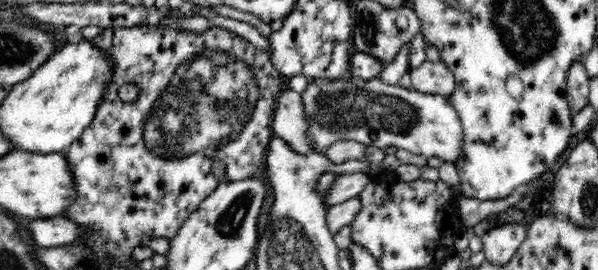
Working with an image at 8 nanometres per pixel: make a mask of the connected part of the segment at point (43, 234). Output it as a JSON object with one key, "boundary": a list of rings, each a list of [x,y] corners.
{"boundary":[[[63,217],[41,218],[31,221],[29,235],[39,247],[59,247],[82,237],[82,229]]]}

